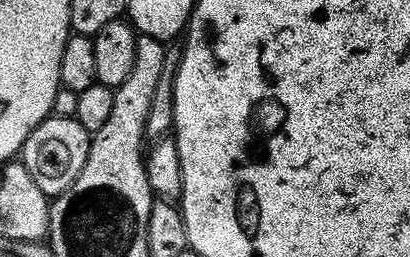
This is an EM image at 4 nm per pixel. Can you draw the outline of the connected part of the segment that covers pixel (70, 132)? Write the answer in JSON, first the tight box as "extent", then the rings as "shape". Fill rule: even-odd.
{"extent":[19,117,90,197],"shape":[[[44,117],[23,143],[19,154],[21,166],[31,175],[31,179],[35,179],[39,191],[43,191],[46,197],[58,197],[67,191],[67,187],[71,187],[71,183],[75,183],[79,171],[83,171],[83,163],[87,163],[89,154],[90,136],[76,117]]]}

